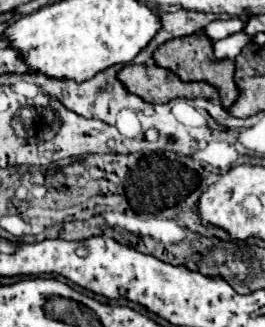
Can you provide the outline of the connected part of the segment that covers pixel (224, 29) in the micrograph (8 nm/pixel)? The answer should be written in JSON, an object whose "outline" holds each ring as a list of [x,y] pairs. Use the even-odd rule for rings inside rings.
{"outline":[[[242,19],[212,21],[212,23],[204,29],[204,33],[206,33],[212,41],[220,41],[220,39],[226,39],[226,37],[230,37],[230,35],[234,35],[234,33],[244,31],[244,25],[246,25],[246,21],[242,21]]]}

